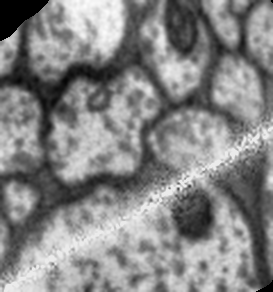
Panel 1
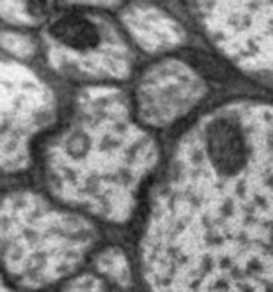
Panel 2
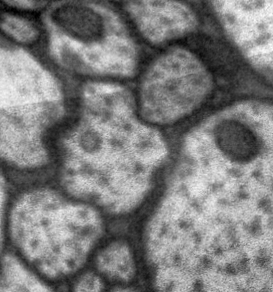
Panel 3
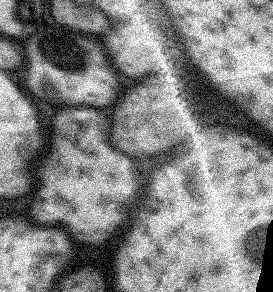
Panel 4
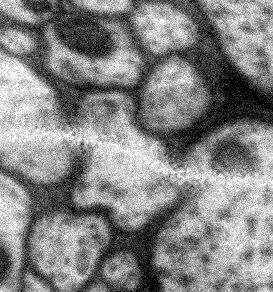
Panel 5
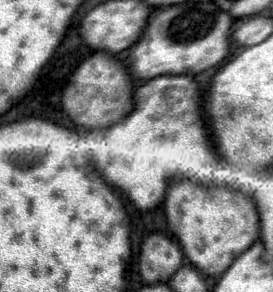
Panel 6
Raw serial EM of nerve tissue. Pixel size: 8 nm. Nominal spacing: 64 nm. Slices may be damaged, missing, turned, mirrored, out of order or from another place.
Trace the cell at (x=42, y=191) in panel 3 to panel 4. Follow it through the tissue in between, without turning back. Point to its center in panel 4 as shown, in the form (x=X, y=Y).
(x=18, y=260)

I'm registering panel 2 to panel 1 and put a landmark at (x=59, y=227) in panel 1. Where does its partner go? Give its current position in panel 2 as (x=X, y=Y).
(x=152, y=259)

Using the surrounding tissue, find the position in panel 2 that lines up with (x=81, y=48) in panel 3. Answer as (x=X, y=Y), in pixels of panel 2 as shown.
(x=78, y=59)

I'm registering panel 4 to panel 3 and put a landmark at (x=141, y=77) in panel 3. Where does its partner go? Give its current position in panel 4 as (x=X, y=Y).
(x=117, y=104)

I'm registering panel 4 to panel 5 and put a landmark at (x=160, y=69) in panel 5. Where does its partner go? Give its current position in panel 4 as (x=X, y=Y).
(x=135, y=93)

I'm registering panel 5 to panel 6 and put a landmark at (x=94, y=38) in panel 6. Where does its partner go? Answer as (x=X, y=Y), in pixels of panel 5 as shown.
(x=183, y=41)

